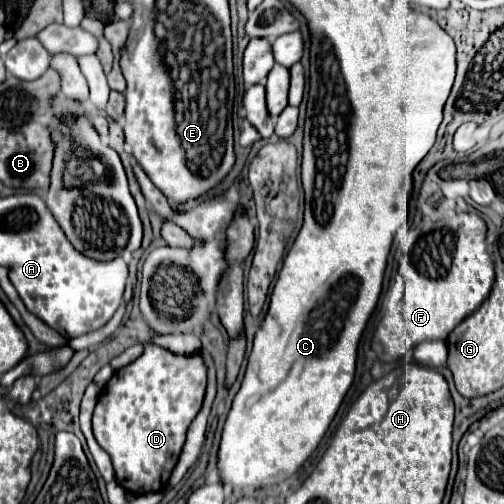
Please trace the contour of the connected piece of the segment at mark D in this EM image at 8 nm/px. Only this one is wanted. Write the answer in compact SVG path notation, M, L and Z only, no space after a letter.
M147 344L145 352L131 364L119 368L111 380L101 390L99 402L93 412L93 434L99 446L111 456L117 482L133 492L133 494L147 494L147 492L161 492L171 476L171 470L177 464L181 454L187 428L191 418L199 412L199 406L205 396L207 372L203 366L203 358L199 354L193 356L177 356L161 346Z

